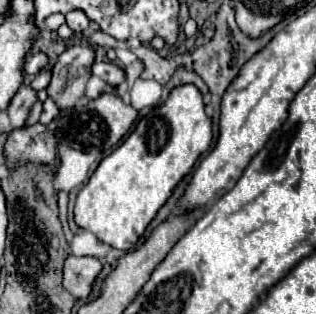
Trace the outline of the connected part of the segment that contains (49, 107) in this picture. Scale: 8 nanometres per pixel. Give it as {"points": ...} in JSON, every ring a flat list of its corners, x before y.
{"points":[[49,98,43,102,43,114,41,114,41,118,39,118,39,122,41,124,47,124,47,122,51,122,53,118,56,118,60,113,60,110,57,108,55,102,51,102]]}

